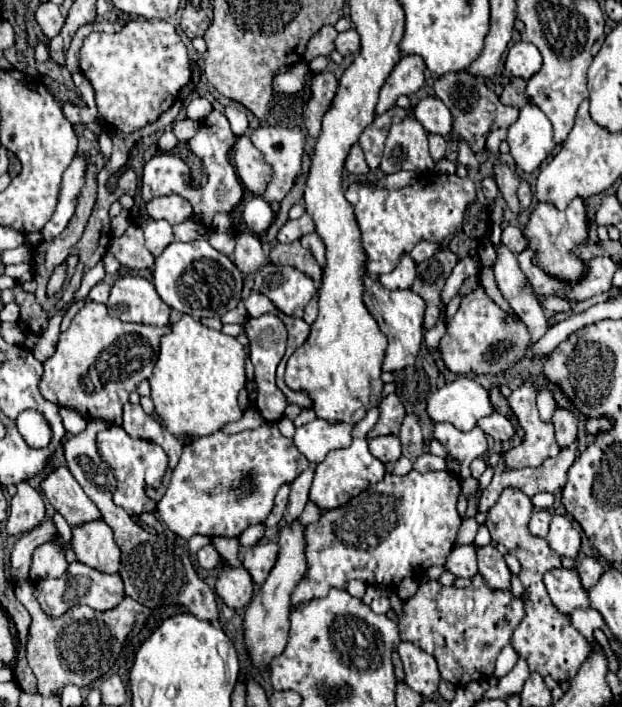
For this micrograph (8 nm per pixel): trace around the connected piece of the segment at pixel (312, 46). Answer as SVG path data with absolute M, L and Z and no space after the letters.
M325 25L317 35L313 35L311 37L311 41L307 43L307 49L305 49L305 61L311 61L311 59L315 59L315 57L319 57L319 55L329 55L333 49L335 49L335 45L333 45L333 41L335 41L335 37L337 37L337 31L335 31L335 27L333 25Z

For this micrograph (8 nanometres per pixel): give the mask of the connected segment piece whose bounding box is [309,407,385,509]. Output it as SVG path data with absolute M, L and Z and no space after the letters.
M377 407L369 409L367 415L353 427L351 431L351 445L347 449L339 449L339 451L331 451L323 463L319 463L315 467L315 479L313 479L313 485L311 485L311 493L309 493L309 499L315 501L321 509L335 509L343 503L347 503L351 497L359 495L361 491L365 491L369 485L377 483L383 479L385 475L385 465L375 459L369 449L367 449L367 433L375 427L379 419L379 411Z

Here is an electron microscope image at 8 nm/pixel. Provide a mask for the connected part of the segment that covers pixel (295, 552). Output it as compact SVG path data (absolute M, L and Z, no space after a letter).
M295 519L295 523L287 525L283 523L279 533L279 555L277 563L271 569L267 581L259 589L259 593L253 597L245 611L243 629L245 629L245 645L249 649L249 655L257 667L269 665L273 657L277 657L285 645L287 645L287 633L289 633L289 613L291 613L291 593L297 587L297 583L303 579L307 571L307 557L305 557L305 527Z

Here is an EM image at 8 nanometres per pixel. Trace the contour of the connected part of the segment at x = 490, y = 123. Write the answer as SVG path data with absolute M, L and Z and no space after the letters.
M465 71L447 73L441 79L437 79L435 81L435 93L453 113L453 133L451 135L459 133L461 137L465 137L475 153L485 149L487 135L493 127L511 127L515 123L515 119L519 117L517 107L501 105L499 99L495 95L491 95L491 91L487 87L473 87L473 77Z

